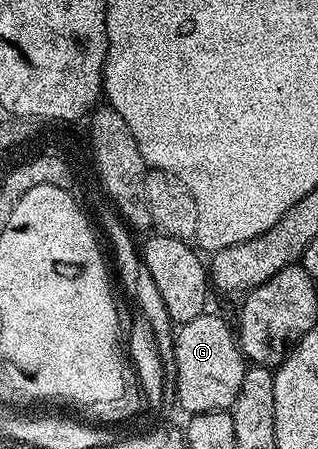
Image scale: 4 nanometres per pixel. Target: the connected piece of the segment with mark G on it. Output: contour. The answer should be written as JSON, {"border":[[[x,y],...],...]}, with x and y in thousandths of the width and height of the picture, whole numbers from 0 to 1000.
{"border":[[[642,697],[607,706],[607,715],[560,722],[547,739],[557,853],[553,884],[560,904],[601,924],[629,924],[648,915],[708,915],[745,893],[745,875],[758,875],[758,849],[770,842],[783,808],[764,797],[742,739],[689,702]]]}

